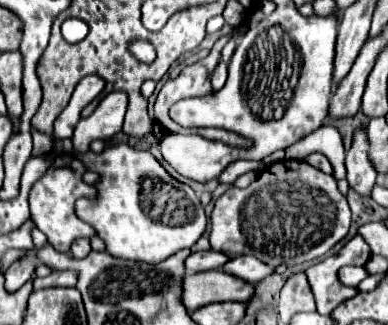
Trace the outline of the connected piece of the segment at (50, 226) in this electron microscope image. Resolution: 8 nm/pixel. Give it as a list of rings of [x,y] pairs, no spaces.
[[[65,154],[65,156],[59,156],[51,164],[51,168],[39,178],[39,182],[33,184],[33,188],[29,192],[28,203],[33,222],[47,236],[49,244],[59,252],[69,252],[69,246],[75,238],[91,238],[95,234],[95,230],[87,222],[79,220],[73,212],[73,204],[77,198],[95,196],[95,192],[97,192],[93,186],[89,186],[81,180],[83,174],[85,174],[85,166],[77,158]]]

